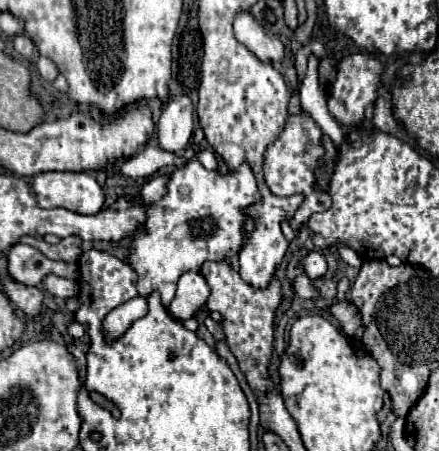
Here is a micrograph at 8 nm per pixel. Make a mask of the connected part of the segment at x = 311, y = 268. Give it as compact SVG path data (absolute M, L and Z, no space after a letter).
M312 251L302 261L302 267L304 267L306 275L314 281L314 279L320 279L326 273L326 259L324 259L324 255L320 251Z

